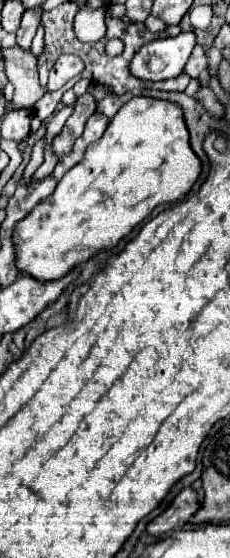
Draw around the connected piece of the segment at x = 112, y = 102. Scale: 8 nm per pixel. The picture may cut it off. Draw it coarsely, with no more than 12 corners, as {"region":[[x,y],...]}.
{"region":[[131,92],[107,95],[97,109],[111,119],[131,97]]}

